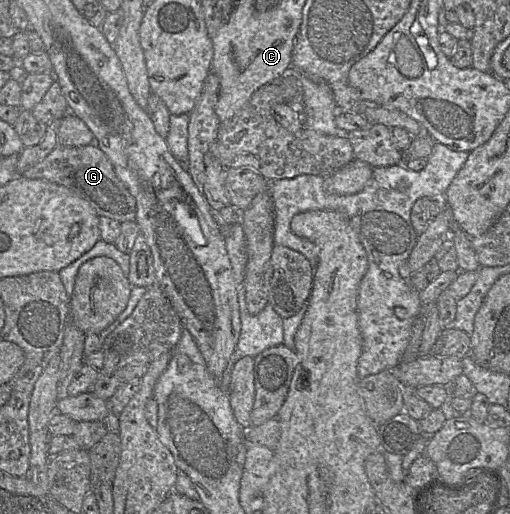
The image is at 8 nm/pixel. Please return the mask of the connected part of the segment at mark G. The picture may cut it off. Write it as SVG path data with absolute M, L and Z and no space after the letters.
M57 145L45 159L31 166L21 176L29 179L46 179L66 186L87 200L99 216L112 218L119 222L136 221L135 197L116 175L109 157L96 146Z

